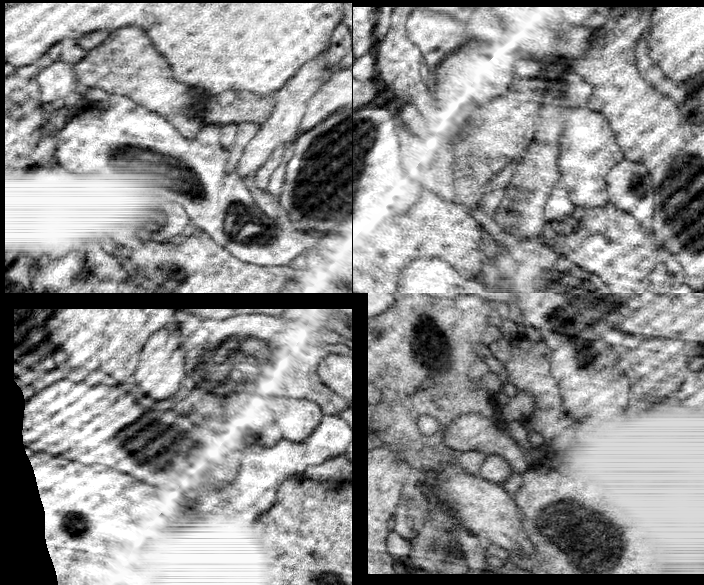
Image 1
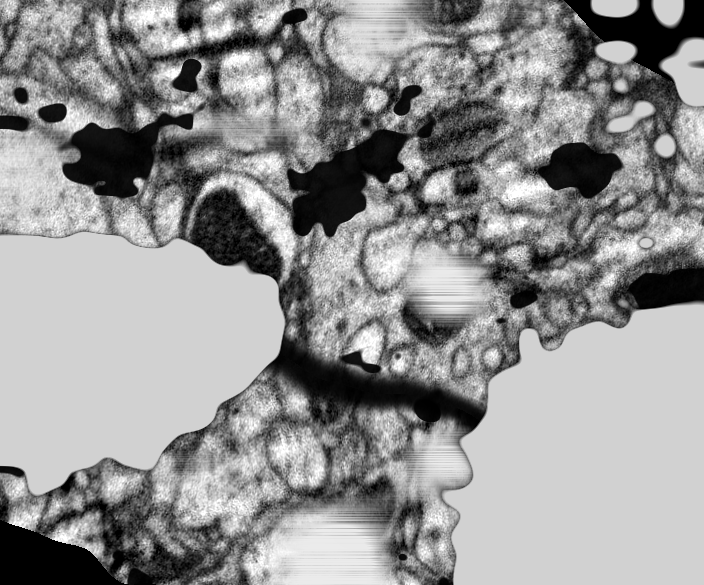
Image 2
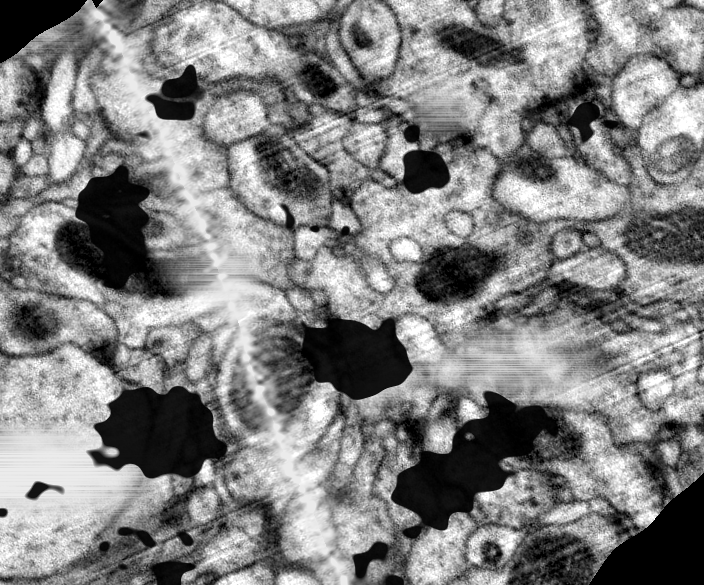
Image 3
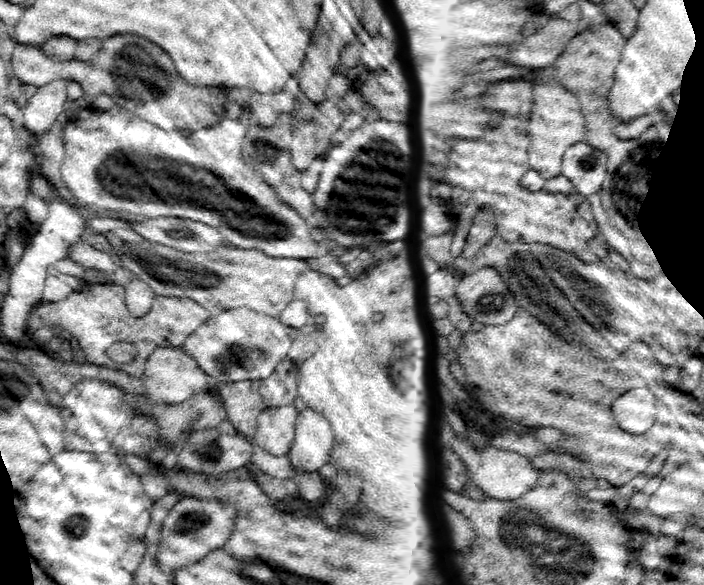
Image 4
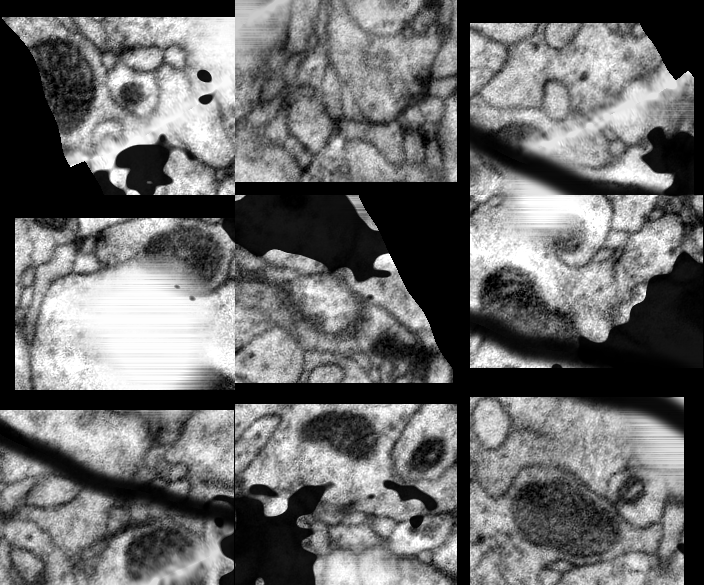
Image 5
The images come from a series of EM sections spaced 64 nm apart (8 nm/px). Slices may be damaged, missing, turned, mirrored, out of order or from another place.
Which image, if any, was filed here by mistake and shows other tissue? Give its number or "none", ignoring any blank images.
none

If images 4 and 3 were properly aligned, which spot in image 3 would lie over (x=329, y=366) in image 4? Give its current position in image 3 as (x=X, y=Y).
(x=377, y=219)

